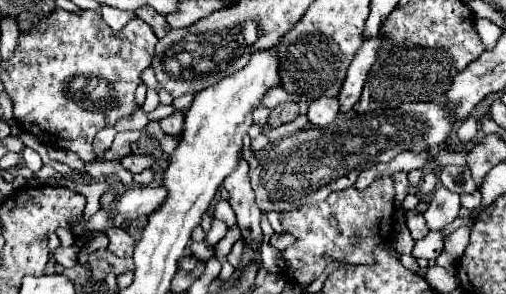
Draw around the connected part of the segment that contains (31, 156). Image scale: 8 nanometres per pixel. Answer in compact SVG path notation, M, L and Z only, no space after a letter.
M25 149L25 167L31 171L39 171L41 165L43 165L43 161L41 161L39 153L33 149Z

